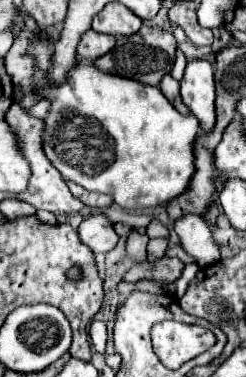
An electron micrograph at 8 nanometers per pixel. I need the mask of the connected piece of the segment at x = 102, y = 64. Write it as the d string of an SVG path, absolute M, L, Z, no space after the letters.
M142 26L136 34L120 36L116 40L116 46L108 54L98 58L94 62L94 66L98 70L102 70L102 72L118 74L118 76L142 82L142 84L156 86L160 82L160 78L172 70L172 66L174 66L174 52L176 52L176 40L168 32L164 32L160 28Z

